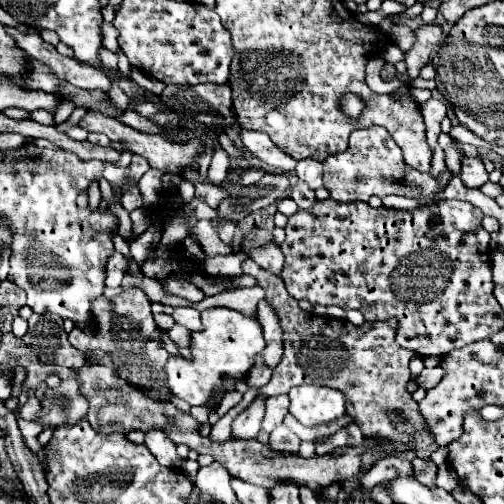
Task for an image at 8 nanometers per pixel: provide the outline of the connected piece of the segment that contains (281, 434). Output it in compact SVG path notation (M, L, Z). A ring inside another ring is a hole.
M284 424L276 426L272 432L270 432L270 448L274 450L290 450L290 452L296 452L300 446L300 438L288 430Z

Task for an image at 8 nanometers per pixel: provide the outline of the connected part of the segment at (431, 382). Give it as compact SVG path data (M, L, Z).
M436 366L436 368L424 368L422 374L420 374L420 378L418 378L418 384L424 390L430 390L430 388L434 388L442 380L444 374L446 374L446 370L440 368L440 366Z

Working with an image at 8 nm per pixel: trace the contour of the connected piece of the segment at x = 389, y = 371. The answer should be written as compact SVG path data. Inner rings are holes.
M252 258L242 262L242 274L252 276L258 286L264 288L264 300L278 314L284 330L284 356L274 368L272 380L256 392L256 398L286 394L292 390L292 386L302 384L336 388L344 392L346 412L354 416L354 422L360 426L364 436L404 440L404 444L414 444L420 458L430 458L430 454L436 450L436 442L424 432L418 404L406 392L406 382L410 380L410 358L420 354L406 350L396 342L396 320L376 320L354 326L348 320L304 312L298 306L298 300L292 300L292 296L284 292L284 282L278 276L264 272ZM392 412L408 412L410 416L394 420ZM398 428L410 428L412 434L398 436Z

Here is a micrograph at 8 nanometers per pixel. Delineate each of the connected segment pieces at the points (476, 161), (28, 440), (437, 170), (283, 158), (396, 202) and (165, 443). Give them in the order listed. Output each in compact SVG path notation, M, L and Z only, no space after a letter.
M464 158L460 178L466 188L480 188L488 182L488 172L480 158Z
M18 415L18 426L26 445L40 458L43 467L46 467L46 450L40 445L37 437L44 430L44 427L36 421L25 421Z
M434 148L433 150L433 156L432 156L432 162L431 162L431 168L429 170L429 173L433 176L439 176L440 174L443 174L448 169L446 168L445 161L444 161L444 150L442 148Z
M240 130L240 138L244 142L244 146L256 156L260 158L264 164L270 164L274 168L280 168L284 172L290 172L296 168L296 162L290 160L288 154L280 152L272 142L270 138L264 134L264 132L246 132L246 130Z
M386 196L382 200L384 206L396 206L396 208L416 208L420 206L416 200L404 200L404 198L398 198L398 196Z
M152 430L146 434L144 444L148 446L148 450L156 456L156 460L168 468L178 468L180 466L180 458L176 454L176 444L162 434L160 430Z

